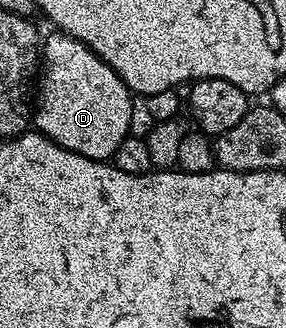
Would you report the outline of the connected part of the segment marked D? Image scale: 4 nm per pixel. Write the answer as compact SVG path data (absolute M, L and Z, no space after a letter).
M54 30L47 38L45 35L32 116L33 125L43 136L70 152L107 161L129 135L132 99L119 75L86 44L61 30Z

